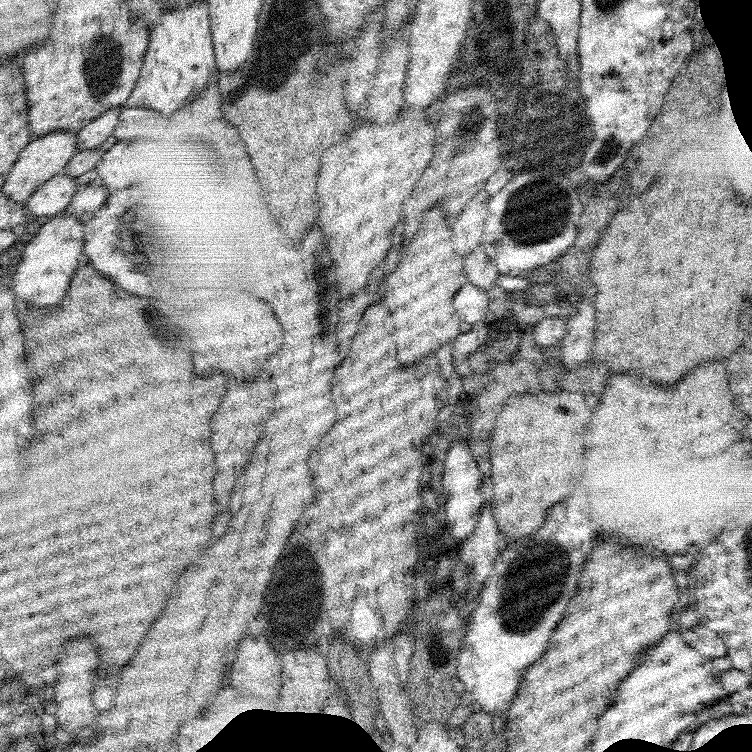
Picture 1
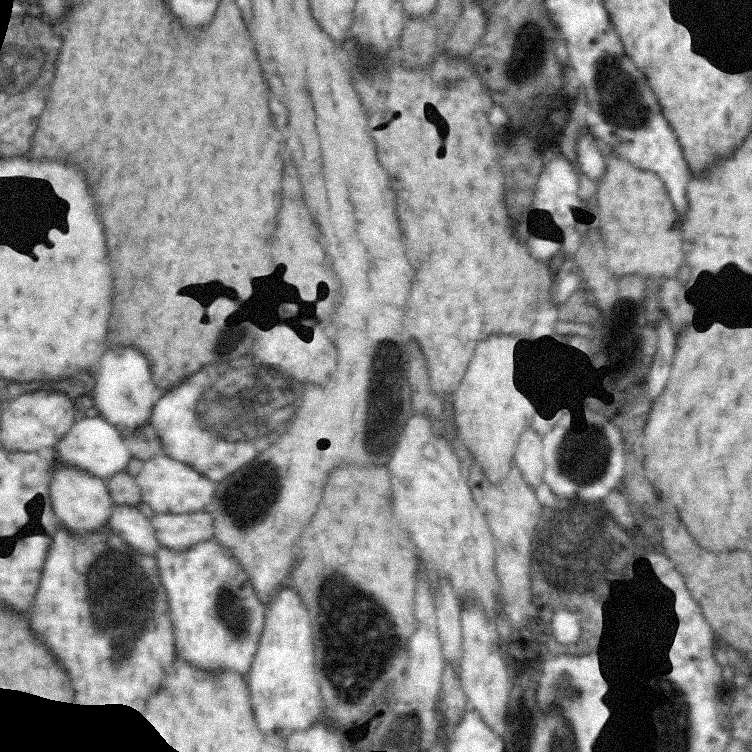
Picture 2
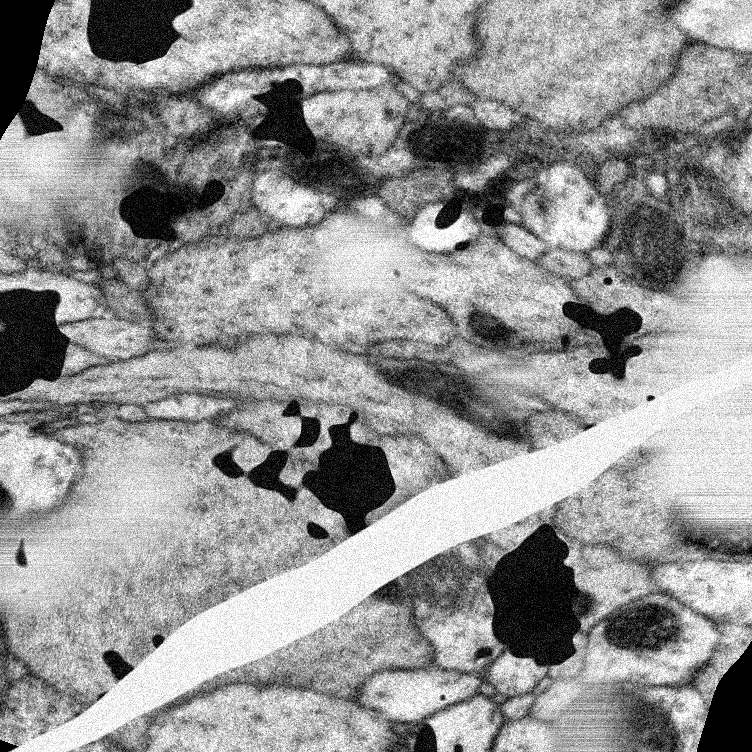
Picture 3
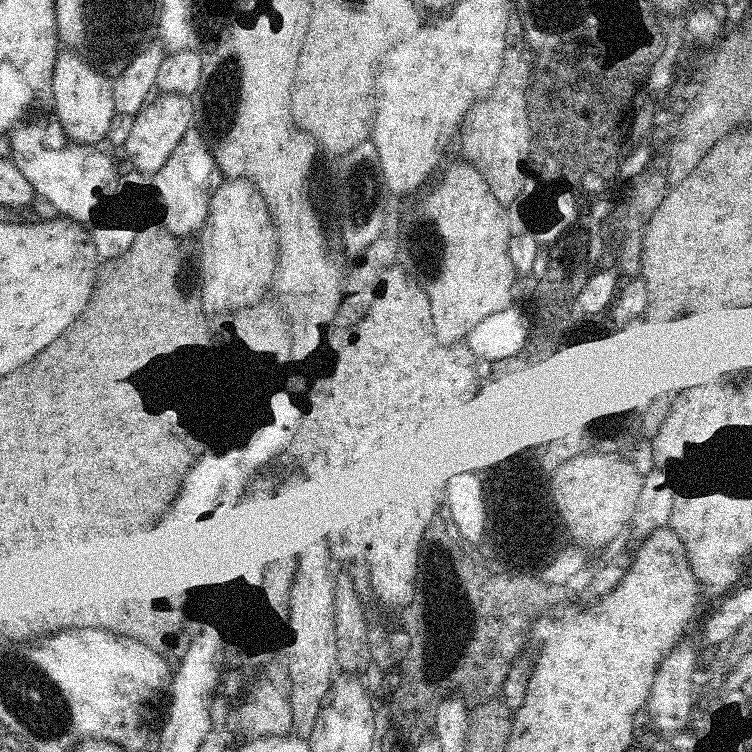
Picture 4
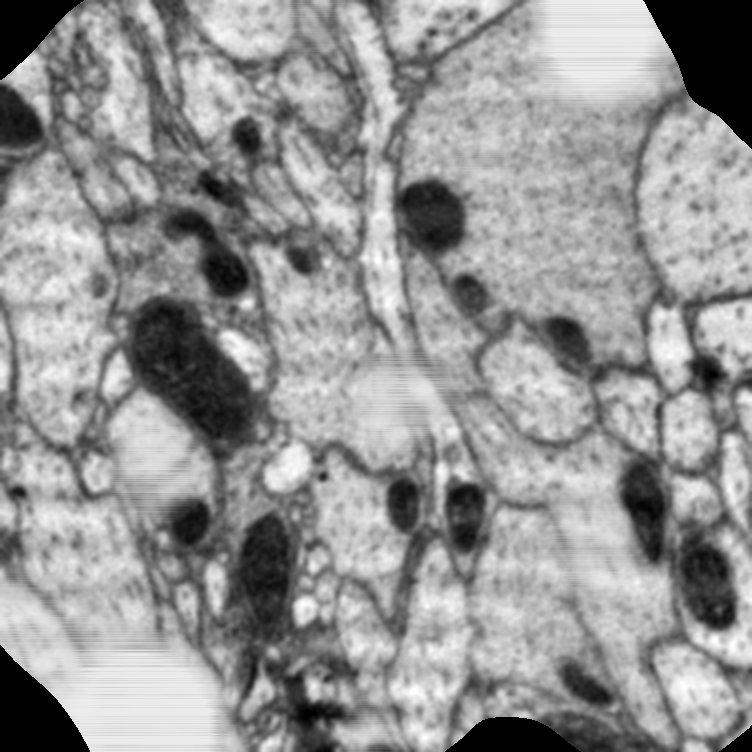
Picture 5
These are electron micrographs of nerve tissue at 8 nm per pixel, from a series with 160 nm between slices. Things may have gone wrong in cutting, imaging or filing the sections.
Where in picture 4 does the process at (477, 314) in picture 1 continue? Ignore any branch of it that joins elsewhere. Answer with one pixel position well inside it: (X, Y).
(501, 335)

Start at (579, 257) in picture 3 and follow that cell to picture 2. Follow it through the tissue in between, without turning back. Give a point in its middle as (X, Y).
(528, 456)

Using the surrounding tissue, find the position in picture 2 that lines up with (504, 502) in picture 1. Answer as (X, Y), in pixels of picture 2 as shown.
(598, 156)

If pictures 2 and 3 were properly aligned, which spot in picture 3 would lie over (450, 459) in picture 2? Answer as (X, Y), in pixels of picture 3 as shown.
(518, 340)

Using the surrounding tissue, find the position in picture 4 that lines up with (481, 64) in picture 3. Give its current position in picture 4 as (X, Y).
(690, 406)

